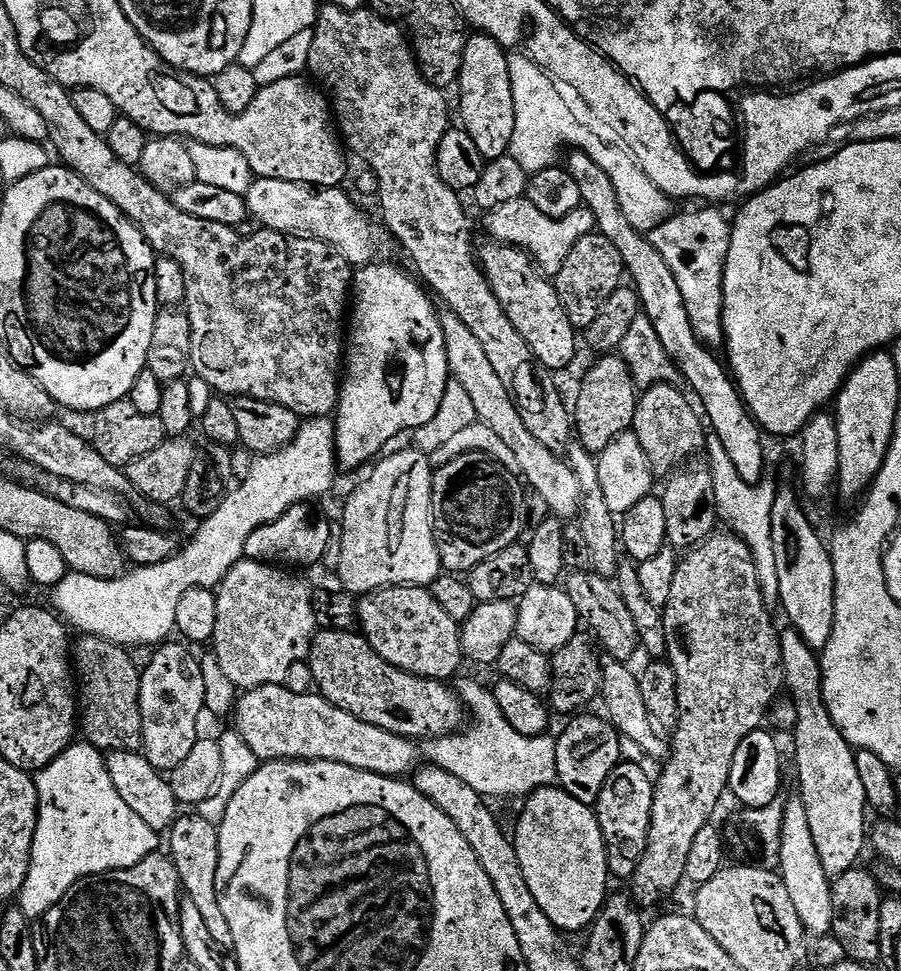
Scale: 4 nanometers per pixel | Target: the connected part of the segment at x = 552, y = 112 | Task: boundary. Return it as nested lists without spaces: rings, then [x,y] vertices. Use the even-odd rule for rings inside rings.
[[[516,50],[509,55],[510,82],[514,96],[514,136],[510,155],[522,170],[535,174],[547,168],[557,167],[560,151],[584,152],[610,176],[617,191],[618,200],[626,218],[634,230],[647,234],[662,226],[674,215],[673,197],[666,195],[640,167],[639,159],[623,147],[607,144],[586,121],[568,105],[559,92],[557,81],[549,76],[531,56]]]

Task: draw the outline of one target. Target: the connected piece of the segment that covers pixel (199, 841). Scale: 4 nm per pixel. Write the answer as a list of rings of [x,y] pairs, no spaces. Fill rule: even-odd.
[[[192,814],[192,816],[181,815],[172,825],[168,838],[166,844],[172,847],[170,855],[174,866],[178,870],[183,895],[190,902],[197,904],[198,910],[202,913],[202,918],[206,922],[207,929],[214,937],[214,942],[221,946],[231,945],[230,925],[226,922],[226,917],[223,916],[222,906],[220,905],[220,888],[218,887],[218,881],[221,879],[218,874],[220,834],[217,825],[206,822],[206,818],[202,818],[198,814]]]

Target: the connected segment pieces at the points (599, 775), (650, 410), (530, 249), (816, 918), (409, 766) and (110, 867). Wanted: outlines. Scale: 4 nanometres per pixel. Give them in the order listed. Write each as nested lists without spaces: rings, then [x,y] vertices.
[[[576,714],[571,717],[572,720],[564,728],[564,733],[558,736],[556,743],[556,778],[559,787],[565,792],[570,793],[574,798],[578,798],[578,802],[589,806],[595,805],[596,799],[602,794],[602,786],[606,782],[606,778],[610,778],[612,771],[616,769],[616,765],[621,763],[620,744],[622,745],[622,737],[611,723],[603,715],[600,716],[584,716],[588,714]]]
[[[675,383],[655,385],[648,391],[641,391],[636,401],[636,413],[634,414],[631,431],[635,432],[638,442],[642,442],[642,450],[646,450],[646,458],[650,458],[650,466],[657,477],[664,475],[664,477],[667,477],[669,474],[675,473],[681,467],[680,460],[689,459],[688,461],[691,461],[693,459],[691,456],[705,447],[705,421],[698,411],[697,405],[691,400],[692,405],[679,392],[678,388]]]
[[[527,198],[506,202],[506,206],[498,206],[487,213],[484,224],[493,241],[505,246],[520,248],[536,261],[537,268],[545,277],[555,278],[562,270],[566,258],[574,250],[574,246],[584,236],[591,236],[597,231],[596,215],[585,206],[574,210],[574,214],[566,214],[566,218],[550,218],[534,206]]]
[[[798,796],[785,803],[781,840],[776,856],[780,858],[779,873],[805,931],[820,936],[818,938],[829,935],[833,924],[832,880],[825,874],[810,831],[810,822],[807,821],[805,804]]]
[[[271,684],[270,686],[249,688],[237,699],[234,709],[234,719],[236,718],[234,731],[242,738],[242,742],[246,742],[246,746],[250,746],[250,750],[254,750],[257,761],[325,760],[326,762],[342,762],[342,766],[354,766],[358,770],[376,772],[380,776],[393,778],[407,777],[421,763],[422,752],[415,739],[390,734],[390,730],[382,730],[378,726],[370,726],[370,722],[362,722],[358,718],[354,718],[354,714],[346,714],[346,710],[334,706],[325,696],[309,692],[291,692],[284,684]]]
[[[69,744],[58,759],[35,773],[34,779],[40,812],[37,815],[28,873],[18,897],[18,906],[29,920],[39,921],[67,894],[70,886],[74,886],[79,880],[97,876],[100,872],[113,872],[134,866],[161,847],[162,840],[157,832],[150,830],[150,826],[146,826],[146,822],[142,822],[142,818],[138,818],[138,814],[134,814],[134,810],[130,810],[130,806],[122,802],[118,790],[114,790],[105,753],[93,744]]]

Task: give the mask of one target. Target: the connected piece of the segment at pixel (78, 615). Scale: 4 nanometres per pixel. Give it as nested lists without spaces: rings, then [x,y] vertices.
[[[328,418],[305,419],[300,425],[298,434],[286,447],[279,448],[276,452],[265,452],[257,455],[253,460],[256,461],[253,462],[252,469],[248,472],[248,477],[246,477],[241,484],[239,481],[239,483],[229,491],[228,495],[224,497],[222,506],[220,506],[214,514],[210,514],[205,520],[199,521],[198,527],[200,527],[200,529],[196,532],[196,541],[194,541],[189,548],[181,547],[176,555],[171,556],[166,562],[158,562],[158,566],[146,566],[145,568],[133,567],[131,570],[125,571],[124,575],[114,578],[113,580],[90,578],[86,574],[78,574],[77,572],[69,571],[68,576],[62,578],[62,582],[58,582],[56,587],[51,589],[50,596],[52,596],[53,604],[51,604],[51,607],[55,609],[73,629],[76,627],[78,630],[77,633],[97,636],[103,640],[108,640],[111,644],[123,644],[125,646],[133,646],[132,644],[152,644],[151,646],[159,646],[165,643],[165,641],[171,637],[168,635],[173,635],[173,633],[176,632],[176,611],[178,610],[178,602],[182,602],[182,594],[186,594],[186,590],[194,590],[195,588],[215,589],[224,580],[224,575],[227,574],[239,560],[245,559],[244,547],[246,546],[246,538],[250,538],[250,534],[254,534],[254,530],[258,530],[262,526],[274,522],[287,508],[293,508],[294,505],[305,502],[316,502],[319,496],[324,496],[331,490],[332,483],[336,480],[336,472],[338,473],[338,461],[336,459],[336,425]]]

